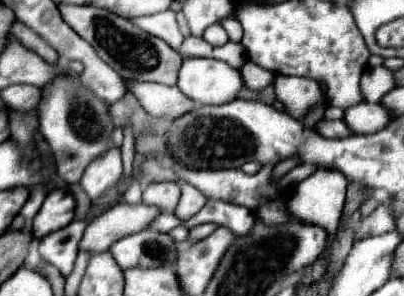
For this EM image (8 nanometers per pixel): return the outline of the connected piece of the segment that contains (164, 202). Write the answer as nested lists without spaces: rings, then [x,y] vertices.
[[[164,181],[164,183],[152,183],[144,189],[142,201],[146,205],[156,205],[164,213],[172,213],[174,207],[180,201],[180,185],[174,181]]]

